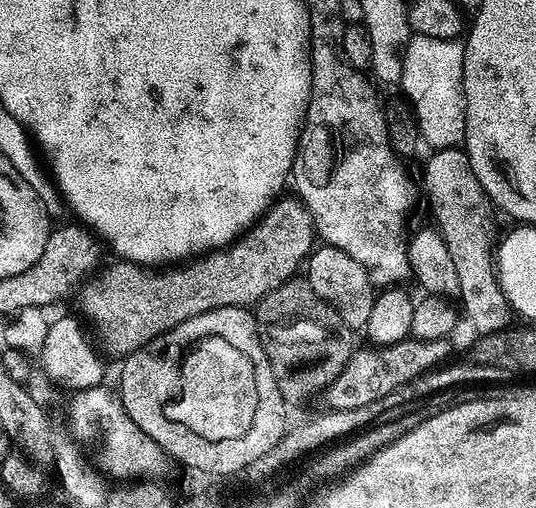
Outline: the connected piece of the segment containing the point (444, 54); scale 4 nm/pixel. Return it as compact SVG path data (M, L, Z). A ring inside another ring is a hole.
M412 34L408 41L408 47L404 53L404 71L401 89L407 94L408 99L415 105L414 122L417 124L417 130L421 136L422 142L428 143L431 149L442 149L444 147L459 147L465 140L465 97L463 96L463 49L464 44L459 41L449 39L434 39L433 37L425 37L424 35Z

